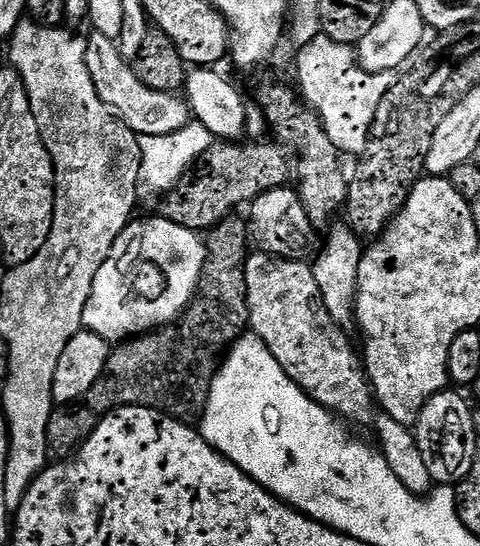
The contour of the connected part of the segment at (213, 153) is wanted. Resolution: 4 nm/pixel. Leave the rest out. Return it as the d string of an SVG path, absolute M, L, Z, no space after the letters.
M224 140L213 145L203 159L192 167L186 180L181 181L178 192L167 199L169 202L162 210L163 217L182 228L207 232L223 218L233 217L234 212L239 211L236 209L243 202L244 205L251 204L267 190L289 185L290 154L285 147L268 140L261 141L259 144L248 144L252 146L244 148L236 145L240 144L232 140Z

